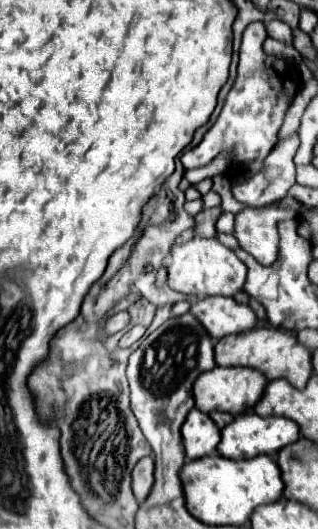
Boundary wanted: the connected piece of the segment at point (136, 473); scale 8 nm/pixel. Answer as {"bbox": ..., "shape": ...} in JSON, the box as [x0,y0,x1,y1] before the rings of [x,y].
{"bbox":[133,458,155,502],"shape":[[[141,458],[137,462],[137,466],[133,468],[133,494],[137,498],[137,502],[145,502],[145,498],[149,496],[153,482],[155,482],[155,460],[153,458]]]}

